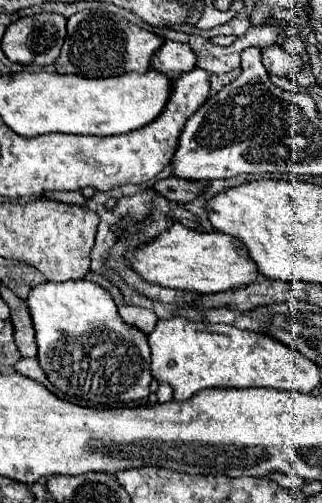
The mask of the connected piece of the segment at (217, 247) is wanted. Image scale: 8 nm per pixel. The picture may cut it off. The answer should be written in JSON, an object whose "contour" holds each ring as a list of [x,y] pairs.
{"contour":[[[173,224],[151,244],[135,252],[127,252],[127,264],[147,282],[197,294],[237,290],[253,284],[259,278],[259,272],[255,272],[255,264],[251,264],[251,256],[247,256],[247,248],[243,248],[239,240],[221,232],[195,232],[191,228],[185,228],[183,224]]]}

